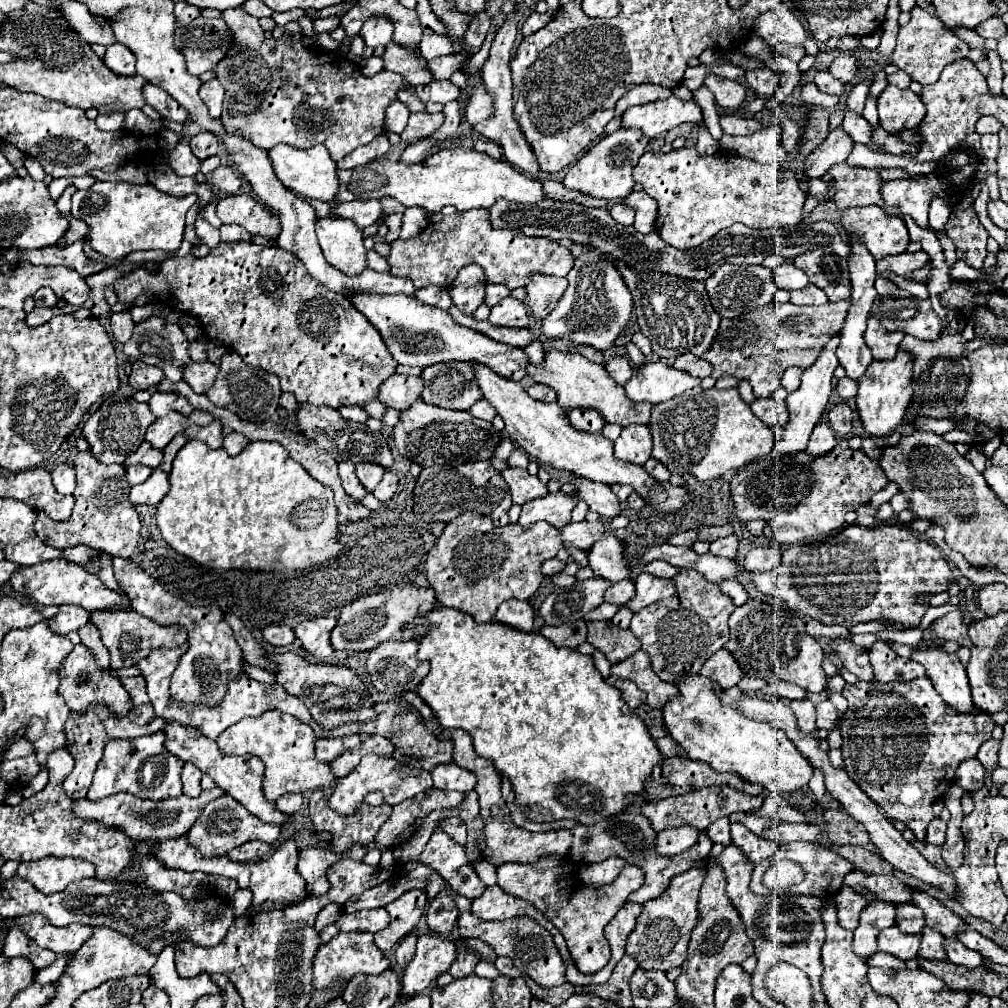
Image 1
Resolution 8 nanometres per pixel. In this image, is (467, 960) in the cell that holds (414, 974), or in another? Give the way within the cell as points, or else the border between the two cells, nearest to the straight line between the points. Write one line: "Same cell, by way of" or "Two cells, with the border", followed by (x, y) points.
Two cells, with the border (435, 985), (437, 977), (441, 973), (445, 973), (451, 966), (451, 963), (455, 961), (455, 957), (457, 957), (456, 942)

